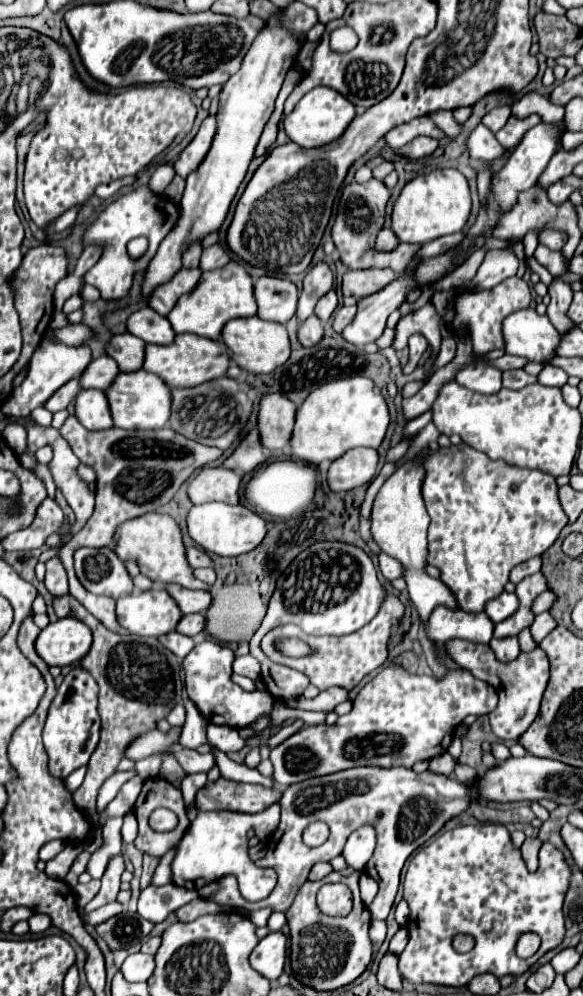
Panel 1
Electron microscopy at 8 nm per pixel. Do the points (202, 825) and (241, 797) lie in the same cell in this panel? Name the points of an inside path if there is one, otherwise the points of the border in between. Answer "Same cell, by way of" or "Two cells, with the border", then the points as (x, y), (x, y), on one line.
Two cells, with the border (199, 810), (228, 810), (254, 814), (261, 813), (262, 811), (269, 809), (272, 805), (276, 803), (280, 804)

